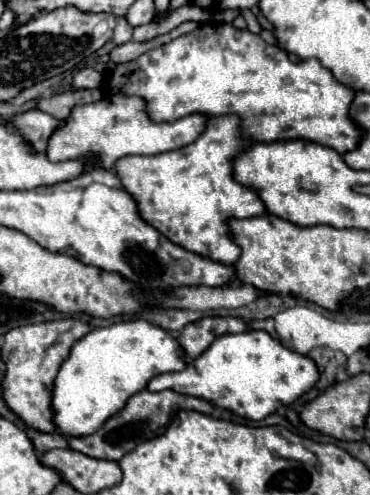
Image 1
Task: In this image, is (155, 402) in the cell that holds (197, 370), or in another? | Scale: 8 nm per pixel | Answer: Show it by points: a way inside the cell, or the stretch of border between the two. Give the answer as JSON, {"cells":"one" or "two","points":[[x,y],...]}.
{"cells":"two","points":[[146,388],[148,391],[153,392],[172,390],[182,395],[199,397],[212,403],[215,408]]}

